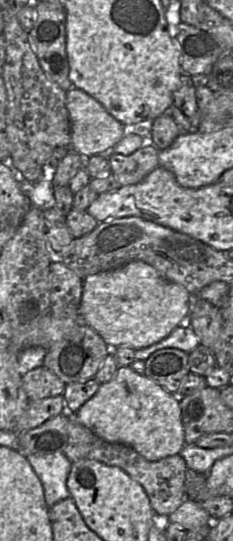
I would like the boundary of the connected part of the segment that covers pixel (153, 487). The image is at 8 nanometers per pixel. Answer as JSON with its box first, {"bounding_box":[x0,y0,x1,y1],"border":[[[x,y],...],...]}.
{"bounding_box":[63,414,187,516],"border":[[[69,414],[67,436],[67,445],[63,453],[71,463],[88,459],[102,462],[108,466],[119,467],[144,488],[156,514],[168,516],[185,501],[187,466],[180,454],[155,462],[148,461],[131,447],[123,444],[108,443],[99,438],[91,430],[81,425],[74,414]]]}

